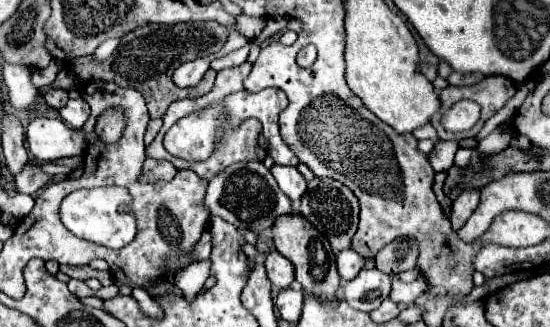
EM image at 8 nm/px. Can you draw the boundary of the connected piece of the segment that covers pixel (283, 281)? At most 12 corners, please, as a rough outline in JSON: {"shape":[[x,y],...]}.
{"shape":[[276,250],[266,256],[266,274],[276,288],[294,282],[294,266]]}

